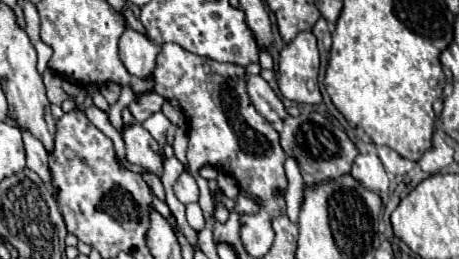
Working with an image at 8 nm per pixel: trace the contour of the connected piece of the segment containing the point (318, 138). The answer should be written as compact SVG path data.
M301 113L299 117L287 117L281 131L281 147L287 155L299 161L301 175L305 183L321 183L321 179L333 179L351 171L353 159L357 157L357 147L351 143L347 133L341 127L335 127L321 113Z

